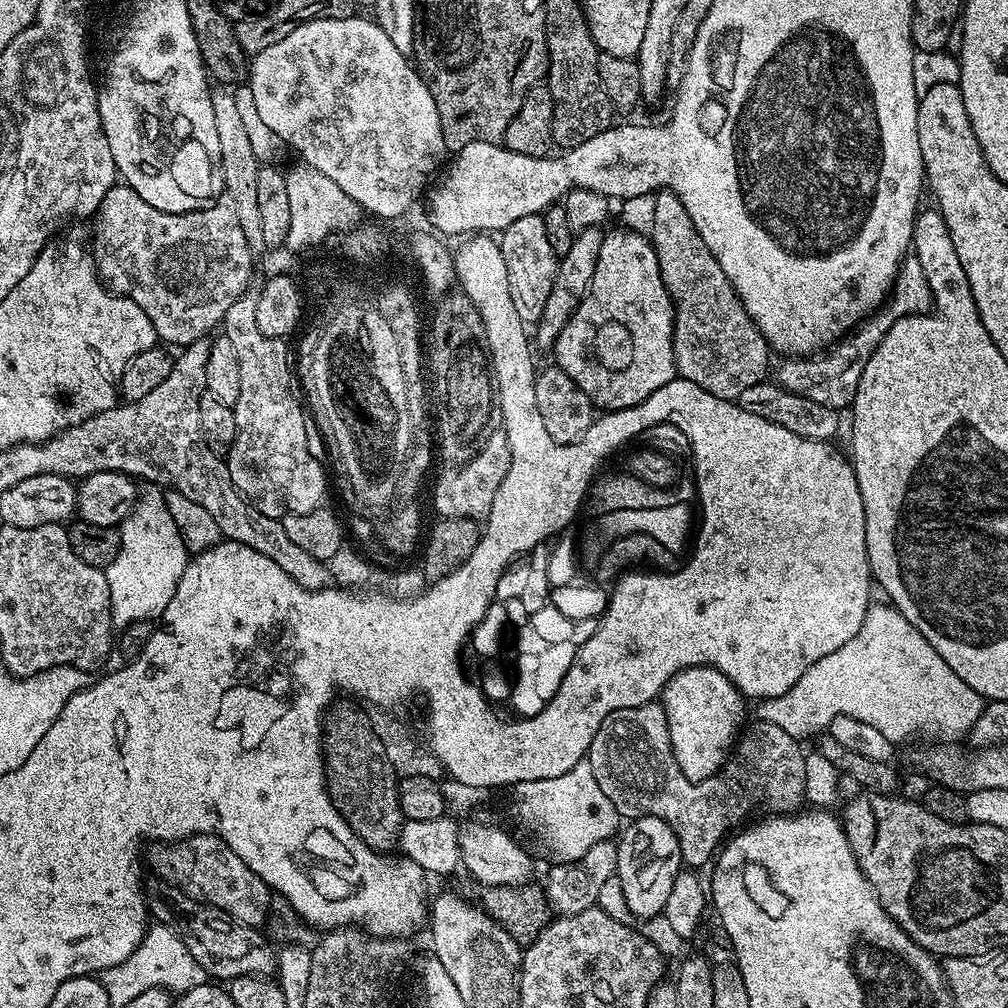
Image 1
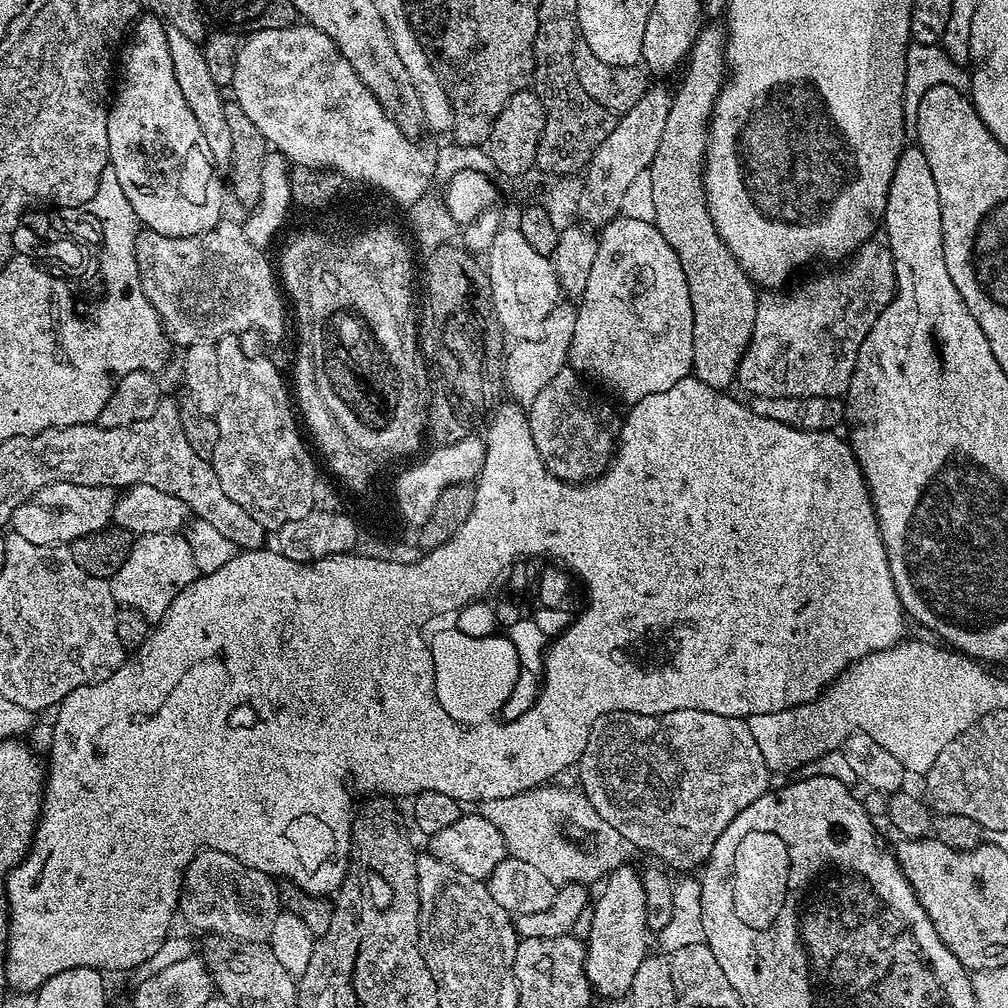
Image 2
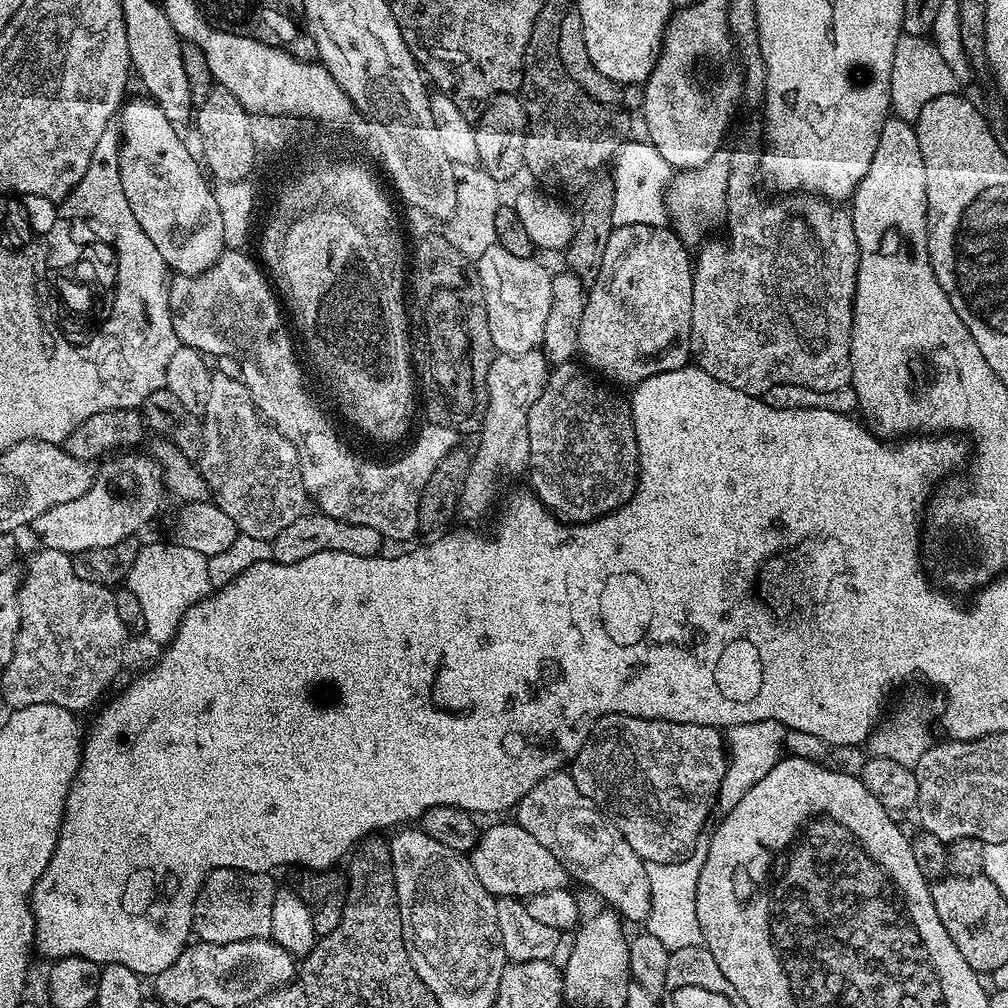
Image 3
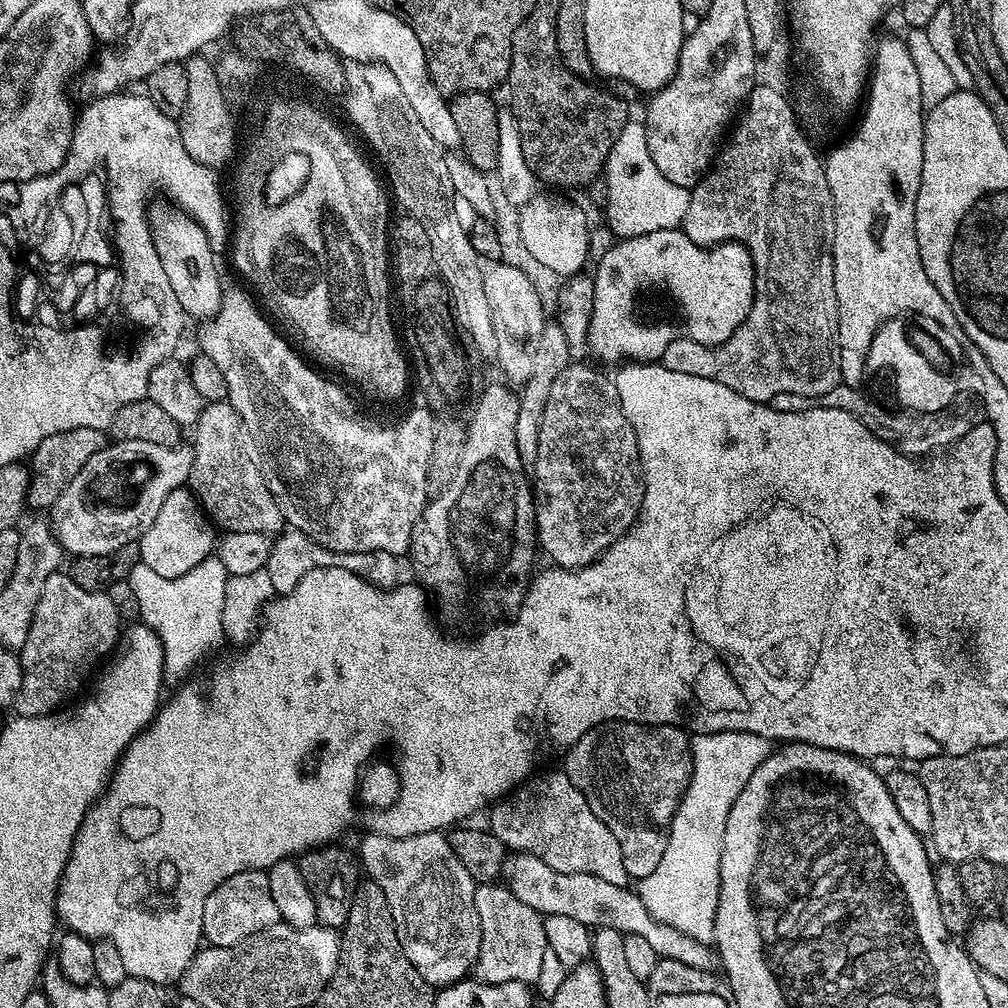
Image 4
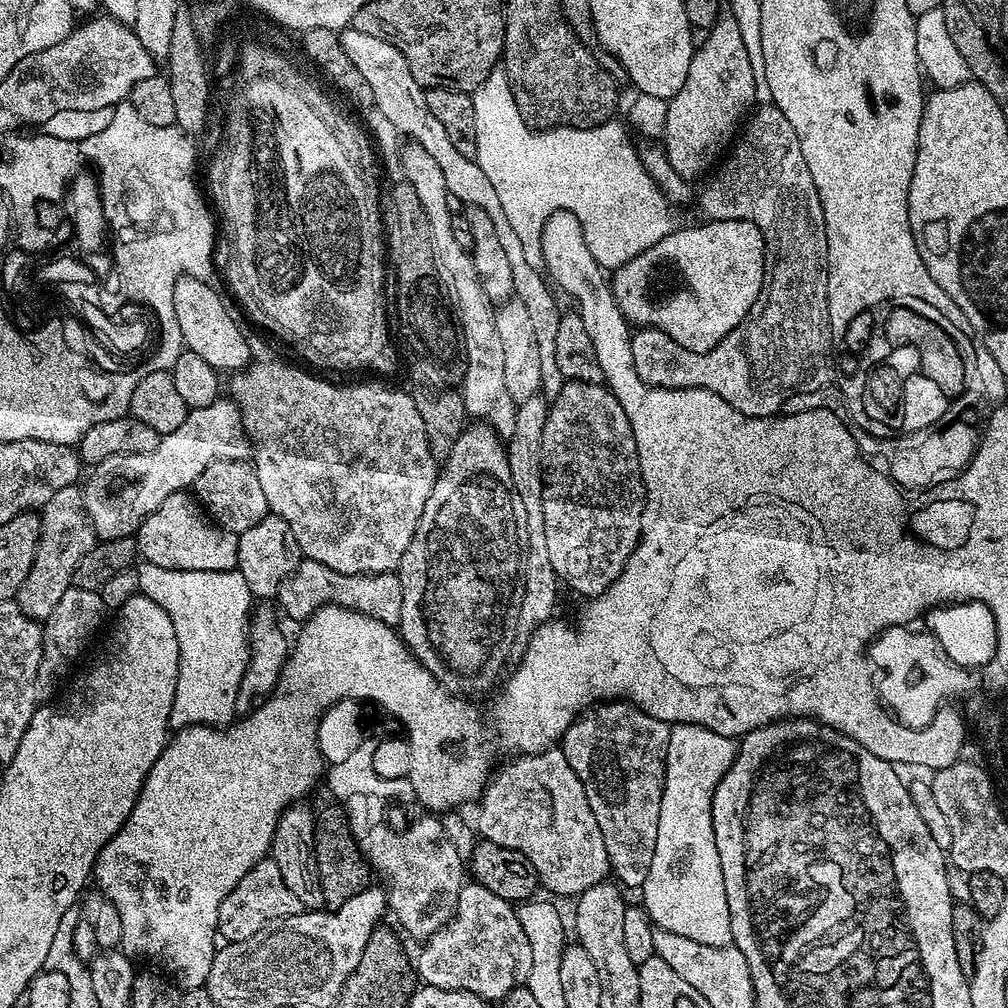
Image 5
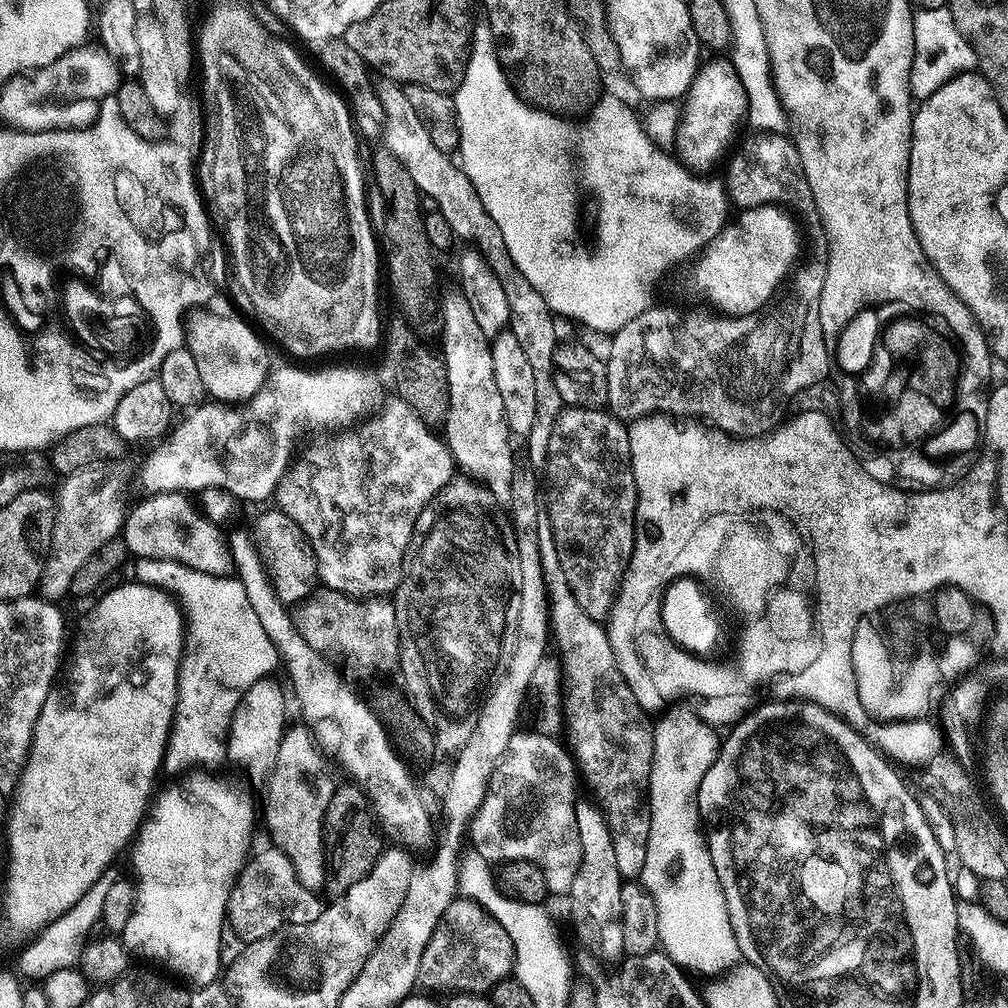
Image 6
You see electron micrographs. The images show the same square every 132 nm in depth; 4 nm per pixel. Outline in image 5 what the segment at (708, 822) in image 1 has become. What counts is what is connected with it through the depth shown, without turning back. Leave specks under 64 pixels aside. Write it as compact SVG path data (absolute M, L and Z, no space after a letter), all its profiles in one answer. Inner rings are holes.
M617 698L611 702L597 703L581 712L566 730L562 741L566 762L570 762L570 770L578 774L578 782L582 782L586 790L590 810L594 810L594 818L598 818L598 826L606 842L611 875L617 876L615 879L625 889L643 889L646 874L650 874L650 858L654 858L654 842L658 842L658 810L664 789L664 763L669 731L669 725L664 721L647 716L635 704Z

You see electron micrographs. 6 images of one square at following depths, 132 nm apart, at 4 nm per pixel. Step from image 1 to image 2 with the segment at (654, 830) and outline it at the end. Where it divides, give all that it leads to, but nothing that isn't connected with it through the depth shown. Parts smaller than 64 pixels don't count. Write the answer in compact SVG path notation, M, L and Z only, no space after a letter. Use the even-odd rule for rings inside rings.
M630 864L620 866L606 876L600 896L590 912L592 918L589 917L586 932L584 969L588 983L599 997L627 997L636 969L648 955L650 933L646 922L645 888L639 871L632 867Z

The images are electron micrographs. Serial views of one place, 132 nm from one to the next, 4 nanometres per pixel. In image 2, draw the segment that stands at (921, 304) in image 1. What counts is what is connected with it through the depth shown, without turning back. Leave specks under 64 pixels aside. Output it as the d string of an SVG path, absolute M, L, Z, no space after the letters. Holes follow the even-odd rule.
M869 242L856 249L845 263L849 263L845 268L806 281L797 296L779 296L781 293L776 290L764 290L757 295L756 321L752 337L736 371L738 384L748 391L749 397L835 396L840 398L848 391L858 350L870 326L874 326L878 314L886 310L886 306L892 301L892 295L896 293L892 255L887 243L876 243Z

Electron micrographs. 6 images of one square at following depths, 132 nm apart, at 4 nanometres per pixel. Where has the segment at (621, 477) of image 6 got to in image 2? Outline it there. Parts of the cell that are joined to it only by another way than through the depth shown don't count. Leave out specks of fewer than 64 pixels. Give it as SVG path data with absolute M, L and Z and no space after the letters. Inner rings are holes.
M566 366L546 382L546 390L534 398L532 404L527 405L526 415L530 434L534 438L534 446L538 448L538 454L548 470L554 473L559 480L569 482L588 482L601 475L613 459L618 437L620 434L621 421L616 420L616 412L604 400L599 400L586 383L585 377Z

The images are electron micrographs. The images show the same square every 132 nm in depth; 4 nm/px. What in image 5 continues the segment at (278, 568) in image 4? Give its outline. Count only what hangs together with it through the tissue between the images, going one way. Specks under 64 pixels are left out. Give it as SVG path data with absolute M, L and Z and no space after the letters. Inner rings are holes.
M301 559L298 567L280 584L278 593L279 607L295 622L303 622L316 613L316 609L326 604L340 604L344 608L353 608L376 620L396 622L400 618L402 602L402 586L396 572L383 572L373 576L347 576L338 574L338 570L330 570L330 566L322 566L322 562Z

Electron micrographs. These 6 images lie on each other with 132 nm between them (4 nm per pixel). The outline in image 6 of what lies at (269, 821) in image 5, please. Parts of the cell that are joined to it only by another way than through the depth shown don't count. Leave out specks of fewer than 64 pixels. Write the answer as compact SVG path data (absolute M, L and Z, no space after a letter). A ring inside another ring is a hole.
M202 776L186 785L184 792L174 788L159 795L130 848L136 901L122 933L129 953L177 972L181 981L189 980L192 986L217 983L222 972L220 939L226 928L228 896L245 863L251 836L252 812L247 800L216 776Z

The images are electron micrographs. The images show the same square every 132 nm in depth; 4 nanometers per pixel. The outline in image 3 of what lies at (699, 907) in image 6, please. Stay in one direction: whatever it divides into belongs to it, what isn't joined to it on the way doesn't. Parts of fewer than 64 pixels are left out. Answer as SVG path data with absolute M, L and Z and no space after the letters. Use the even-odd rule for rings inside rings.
M759 720L727 729L726 744L730 749L728 768L724 772L718 793L719 807L722 806L721 809L724 810L738 806L738 802L742 802L742 794L746 794L746 790L750 790L754 782L770 774L770 770L774 770L774 766L778 766L778 762L785 756L820 762L825 759L823 756L826 752L825 744L814 734L802 734L802 730L788 728L782 722L773 720ZM697 846L691 853L672 864L648 864L650 878L650 914L646 921L646 932L658 938L672 952L686 946L701 947L702 930L698 926L696 891L698 874L702 870L704 848Z

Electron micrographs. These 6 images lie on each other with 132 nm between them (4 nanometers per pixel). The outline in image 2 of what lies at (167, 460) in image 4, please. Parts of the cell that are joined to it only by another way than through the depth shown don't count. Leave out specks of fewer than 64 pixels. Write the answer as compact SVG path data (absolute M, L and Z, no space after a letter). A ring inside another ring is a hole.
M70 482L47 484L14 510L10 528L22 534L22 538L38 542L38 546L68 546L73 540L109 527L116 498L117 493L109 487L82 486Z

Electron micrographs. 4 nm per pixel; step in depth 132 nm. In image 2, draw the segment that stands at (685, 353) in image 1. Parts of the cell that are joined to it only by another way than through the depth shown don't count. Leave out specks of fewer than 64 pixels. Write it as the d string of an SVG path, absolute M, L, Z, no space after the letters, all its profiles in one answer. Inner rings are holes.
M705 23L701 27L688 52L684 81L672 97L658 150L647 169L654 197L652 223L662 238L670 242L670 250L678 254L686 286L690 286L690 306L694 310L693 373L706 386L721 390L731 389L728 387L736 380L740 359L752 337L758 295L757 285L722 242L704 197L704 153L710 139L708 121L716 96L726 83L726 45L728 34L723 23Z

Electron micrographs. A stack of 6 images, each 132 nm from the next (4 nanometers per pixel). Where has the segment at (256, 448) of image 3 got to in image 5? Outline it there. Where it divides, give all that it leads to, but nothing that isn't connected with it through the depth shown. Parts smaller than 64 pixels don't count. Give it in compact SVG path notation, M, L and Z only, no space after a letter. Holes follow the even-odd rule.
M216 460L202 474L198 474L194 485L194 496L204 511L226 531L234 533L258 526L269 515L266 494L262 494L262 482L258 482L256 469L244 460Z

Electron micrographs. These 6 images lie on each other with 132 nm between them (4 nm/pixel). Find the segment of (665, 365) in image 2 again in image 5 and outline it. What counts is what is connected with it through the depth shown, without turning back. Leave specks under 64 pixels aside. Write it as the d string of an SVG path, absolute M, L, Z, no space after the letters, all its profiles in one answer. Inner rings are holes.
M708 220L693 228L677 227L666 238L654 242L642 254L630 258L621 268L611 273L610 283L616 305L622 310L629 325L640 328L660 328L674 338L692 332L691 343L697 349L710 349L732 328L748 317L749 310L760 296L766 275L766 253L762 230L749 220Z

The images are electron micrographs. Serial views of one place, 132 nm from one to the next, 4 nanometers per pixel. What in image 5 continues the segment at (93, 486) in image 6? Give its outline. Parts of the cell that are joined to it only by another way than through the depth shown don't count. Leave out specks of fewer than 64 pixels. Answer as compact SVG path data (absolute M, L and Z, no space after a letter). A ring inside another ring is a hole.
M76 484L66 486L66 490L58 490L50 502L46 502L38 512L40 518L40 541L34 554L34 562L30 574L26 574L26 582L15 596L15 603L31 618L45 621L48 615L58 606L58 598L73 587L72 579L82 554L90 550L98 542L98 537L84 509L84 494Z

